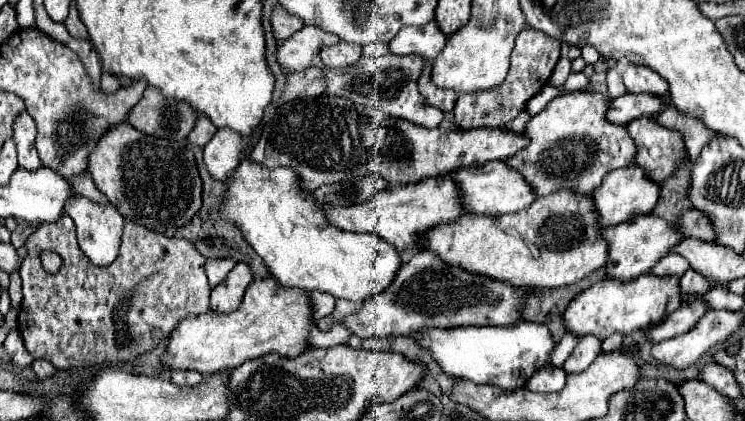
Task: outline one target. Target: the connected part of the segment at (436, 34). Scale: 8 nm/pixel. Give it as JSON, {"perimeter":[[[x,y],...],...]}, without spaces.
{"perimeter":[[[429,22],[421,28],[403,28],[391,42],[389,50],[399,56],[417,54],[425,60],[437,58],[437,54],[445,46],[445,34],[437,26],[437,22]]]}

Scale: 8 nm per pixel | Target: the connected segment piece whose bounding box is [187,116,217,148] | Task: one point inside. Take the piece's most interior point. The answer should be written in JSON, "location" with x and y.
{"location":[203,132]}

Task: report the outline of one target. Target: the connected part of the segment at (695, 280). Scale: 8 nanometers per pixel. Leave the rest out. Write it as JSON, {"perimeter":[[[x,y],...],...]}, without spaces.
{"perimeter":[[[689,268],[683,276],[681,276],[681,290],[685,294],[705,294],[705,290],[713,288],[715,284],[711,284],[707,278],[703,278],[699,272],[695,272],[693,268]]]}

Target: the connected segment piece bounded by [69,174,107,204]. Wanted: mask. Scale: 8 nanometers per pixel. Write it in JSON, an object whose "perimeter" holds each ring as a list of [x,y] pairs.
{"perimeter":[[[81,174],[81,176],[77,176],[77,178],[69,180],[69,182],[73,184],[73,188],[75,188],[75,192],[77,192],[79,196],[85,196],[87,200],[97,202],[97,204],[105,204],[105,202],[107,202],[107,200],[105,200],[105,194],[101,194],[101,192],[97,190],[97,186],[93,184],[93,180],[89,180],[87,174]]]}

